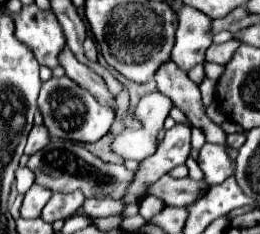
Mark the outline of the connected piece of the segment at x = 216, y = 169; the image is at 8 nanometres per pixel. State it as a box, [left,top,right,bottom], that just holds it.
[199,143,233,185]

